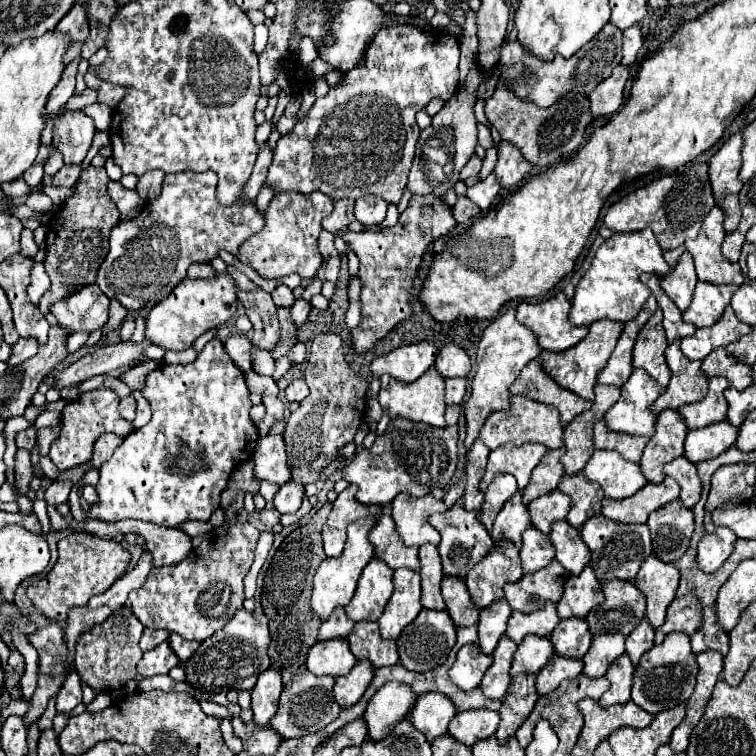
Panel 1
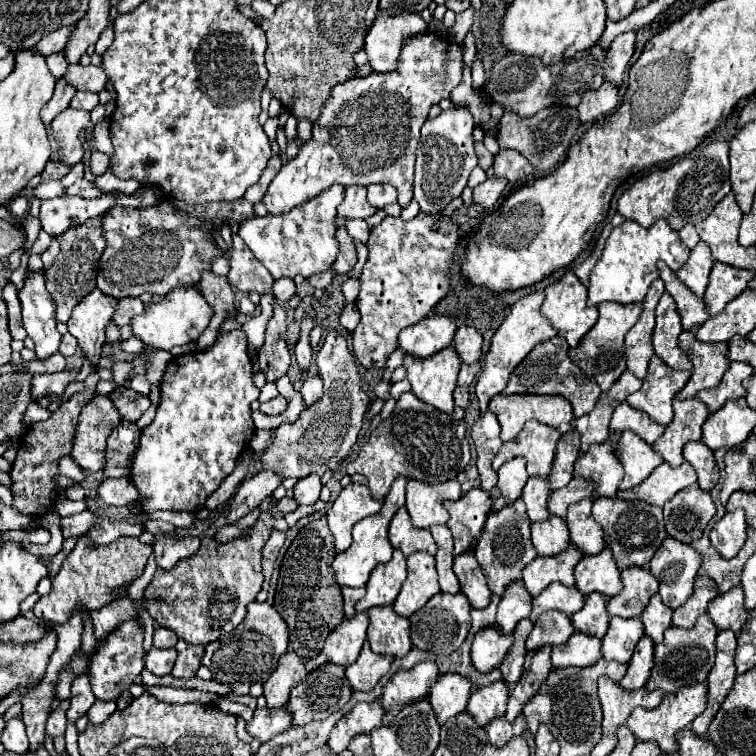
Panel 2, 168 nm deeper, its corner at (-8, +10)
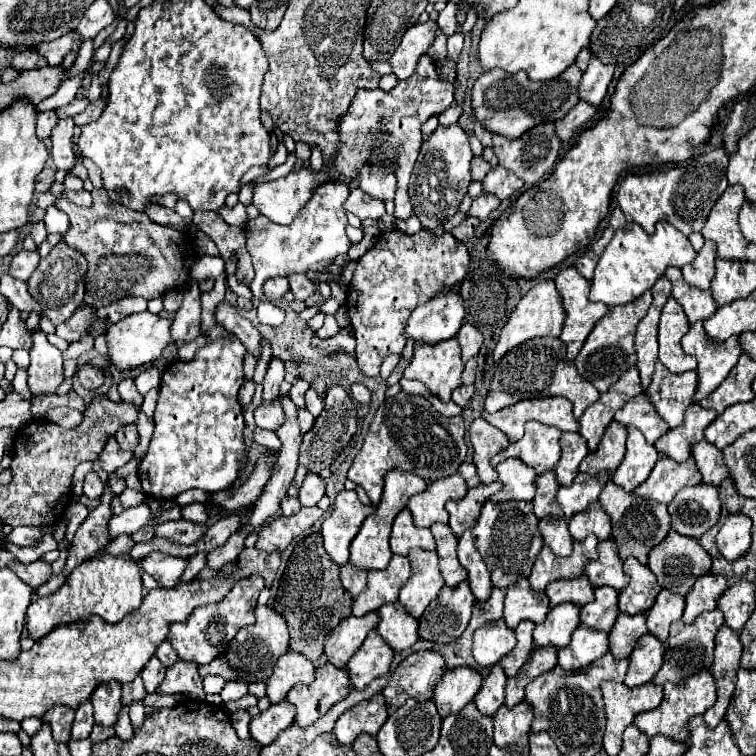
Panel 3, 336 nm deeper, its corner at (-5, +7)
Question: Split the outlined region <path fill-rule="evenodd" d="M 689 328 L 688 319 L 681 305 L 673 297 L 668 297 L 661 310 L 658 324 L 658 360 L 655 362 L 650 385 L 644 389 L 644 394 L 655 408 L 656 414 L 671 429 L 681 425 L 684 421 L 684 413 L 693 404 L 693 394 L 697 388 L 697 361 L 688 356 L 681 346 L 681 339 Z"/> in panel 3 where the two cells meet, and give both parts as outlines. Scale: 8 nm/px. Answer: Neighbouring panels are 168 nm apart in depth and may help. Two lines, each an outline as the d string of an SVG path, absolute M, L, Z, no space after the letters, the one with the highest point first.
M668 297L658 324L658 361L671 373L685 373L696 370L698 366L697 361L688 356L681 346L681 339L689 328L681 305L673 297Z
M657 360L650 385L644 389L644 394L655 408L656 414L674 429L684 421L686 409L694 402L696 388L696 370L671 373Z

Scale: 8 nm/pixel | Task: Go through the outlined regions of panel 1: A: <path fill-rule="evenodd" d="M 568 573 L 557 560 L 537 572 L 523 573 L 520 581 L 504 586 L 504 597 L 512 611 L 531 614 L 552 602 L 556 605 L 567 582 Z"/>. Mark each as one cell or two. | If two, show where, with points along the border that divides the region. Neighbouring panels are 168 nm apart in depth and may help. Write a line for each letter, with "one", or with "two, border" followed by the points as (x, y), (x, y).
A: one

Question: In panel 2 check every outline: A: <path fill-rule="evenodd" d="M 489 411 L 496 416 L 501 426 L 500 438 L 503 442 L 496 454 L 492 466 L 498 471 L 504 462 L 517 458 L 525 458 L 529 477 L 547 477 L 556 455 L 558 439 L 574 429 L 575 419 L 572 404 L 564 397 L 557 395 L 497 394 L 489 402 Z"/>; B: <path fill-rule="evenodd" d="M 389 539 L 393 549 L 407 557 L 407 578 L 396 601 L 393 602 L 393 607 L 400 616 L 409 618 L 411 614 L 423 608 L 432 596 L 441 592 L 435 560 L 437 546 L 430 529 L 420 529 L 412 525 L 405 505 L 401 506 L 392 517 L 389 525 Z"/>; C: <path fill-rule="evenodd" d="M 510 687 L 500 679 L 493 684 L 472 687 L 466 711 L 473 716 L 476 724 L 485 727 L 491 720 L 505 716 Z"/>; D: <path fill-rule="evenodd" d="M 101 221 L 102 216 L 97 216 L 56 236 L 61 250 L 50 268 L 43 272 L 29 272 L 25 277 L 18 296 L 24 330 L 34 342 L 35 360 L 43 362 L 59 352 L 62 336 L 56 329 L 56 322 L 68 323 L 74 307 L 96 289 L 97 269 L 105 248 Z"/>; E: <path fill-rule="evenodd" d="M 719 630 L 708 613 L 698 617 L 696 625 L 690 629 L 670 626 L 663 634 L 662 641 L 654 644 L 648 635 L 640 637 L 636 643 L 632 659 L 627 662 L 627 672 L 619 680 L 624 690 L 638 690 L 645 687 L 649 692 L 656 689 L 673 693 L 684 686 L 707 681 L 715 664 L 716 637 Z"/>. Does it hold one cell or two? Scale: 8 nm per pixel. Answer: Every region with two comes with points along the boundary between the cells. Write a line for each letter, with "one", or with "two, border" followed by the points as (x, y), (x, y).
A: two, border (561, 433), (555, 427), (533, 418), (513, 438), (503, 442)
B: two, border (434, 555), (427, 551), (419, 550), (413, 551), (406, 556)
C: one
D: two, border (43, 272), (44, 287), (54, 305), (53, 316), (56, 321)
E: two, border (655, 644), (653, 666), (645, 687)

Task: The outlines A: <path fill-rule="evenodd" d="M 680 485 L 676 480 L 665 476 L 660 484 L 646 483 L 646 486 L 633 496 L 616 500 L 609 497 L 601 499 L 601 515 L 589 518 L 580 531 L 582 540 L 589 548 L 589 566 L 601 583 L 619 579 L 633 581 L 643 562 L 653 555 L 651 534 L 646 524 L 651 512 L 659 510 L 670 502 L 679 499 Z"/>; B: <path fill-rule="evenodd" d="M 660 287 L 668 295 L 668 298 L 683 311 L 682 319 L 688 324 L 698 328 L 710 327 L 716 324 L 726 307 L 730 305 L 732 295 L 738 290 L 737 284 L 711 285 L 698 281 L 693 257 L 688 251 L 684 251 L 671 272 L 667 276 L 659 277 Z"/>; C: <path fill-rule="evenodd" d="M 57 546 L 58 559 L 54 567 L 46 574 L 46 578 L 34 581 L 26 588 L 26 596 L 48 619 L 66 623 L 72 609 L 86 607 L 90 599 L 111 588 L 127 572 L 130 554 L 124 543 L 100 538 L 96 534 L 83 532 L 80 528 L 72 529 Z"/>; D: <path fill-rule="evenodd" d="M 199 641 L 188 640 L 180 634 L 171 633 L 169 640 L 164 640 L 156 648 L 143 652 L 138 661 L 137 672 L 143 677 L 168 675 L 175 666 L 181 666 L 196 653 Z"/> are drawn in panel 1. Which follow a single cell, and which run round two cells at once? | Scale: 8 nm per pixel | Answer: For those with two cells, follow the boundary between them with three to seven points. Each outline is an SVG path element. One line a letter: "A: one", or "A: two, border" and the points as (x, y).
A: two, border (601, 515), (603, 514), (610, 520), (622, 523), (645, 523)
B: two, border (698, 281), (694, 286), (691, 300), (685, 311)
C: one
D: two, border (169, 640), (171, 649), (181, 663)

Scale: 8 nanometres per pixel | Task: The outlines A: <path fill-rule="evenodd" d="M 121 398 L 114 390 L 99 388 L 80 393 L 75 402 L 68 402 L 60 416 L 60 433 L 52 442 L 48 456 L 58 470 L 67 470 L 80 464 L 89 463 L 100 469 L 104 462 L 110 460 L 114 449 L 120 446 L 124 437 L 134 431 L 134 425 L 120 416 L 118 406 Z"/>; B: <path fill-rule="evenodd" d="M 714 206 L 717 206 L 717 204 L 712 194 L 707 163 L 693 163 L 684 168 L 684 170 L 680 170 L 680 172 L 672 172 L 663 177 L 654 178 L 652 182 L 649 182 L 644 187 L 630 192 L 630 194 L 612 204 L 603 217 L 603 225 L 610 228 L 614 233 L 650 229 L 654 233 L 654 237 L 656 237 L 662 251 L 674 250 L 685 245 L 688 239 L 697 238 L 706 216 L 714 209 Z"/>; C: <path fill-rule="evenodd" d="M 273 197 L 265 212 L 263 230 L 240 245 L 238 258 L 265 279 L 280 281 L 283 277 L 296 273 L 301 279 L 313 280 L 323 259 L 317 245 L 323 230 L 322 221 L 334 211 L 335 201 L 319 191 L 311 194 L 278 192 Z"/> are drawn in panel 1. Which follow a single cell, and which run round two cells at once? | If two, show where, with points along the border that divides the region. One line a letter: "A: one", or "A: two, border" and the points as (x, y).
A: two, border (123, 437), (113, 432), (105, 432), (93, 444), (89, 462)
B: one
C: one

